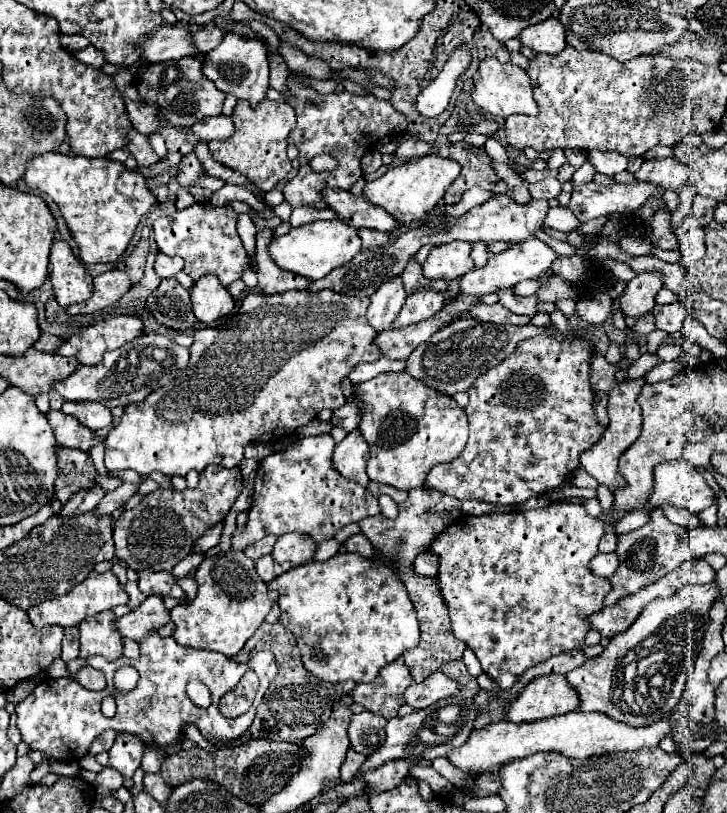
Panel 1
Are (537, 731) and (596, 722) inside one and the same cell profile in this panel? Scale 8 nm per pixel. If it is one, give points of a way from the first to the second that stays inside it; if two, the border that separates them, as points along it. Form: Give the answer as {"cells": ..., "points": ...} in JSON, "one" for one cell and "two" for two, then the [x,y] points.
{"cells":"one","points":[[566,729]]}

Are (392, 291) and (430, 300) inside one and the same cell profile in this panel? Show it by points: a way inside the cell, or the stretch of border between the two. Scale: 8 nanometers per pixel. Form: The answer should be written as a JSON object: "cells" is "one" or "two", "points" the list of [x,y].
{"cells":"two","points":[[392,329],[393,322],[395,321],[395,318],[397,318],[397,316],[400,314],[401,308],[403,307],[405,300],[407,299],[407,295]]}

